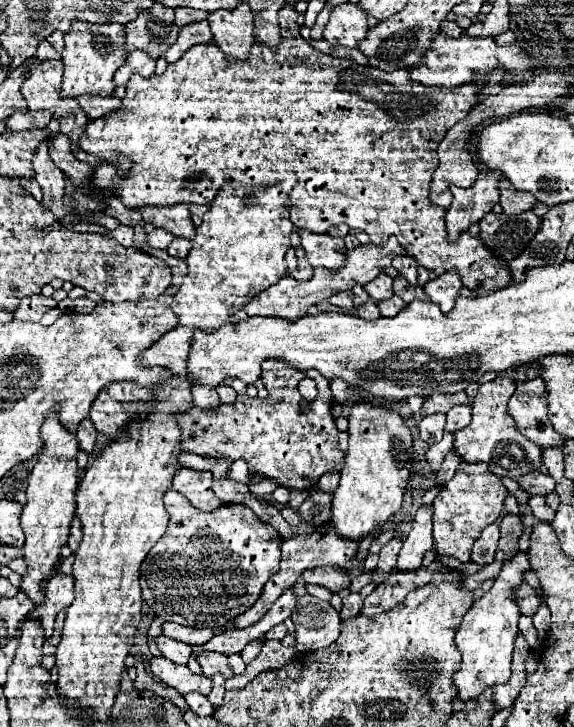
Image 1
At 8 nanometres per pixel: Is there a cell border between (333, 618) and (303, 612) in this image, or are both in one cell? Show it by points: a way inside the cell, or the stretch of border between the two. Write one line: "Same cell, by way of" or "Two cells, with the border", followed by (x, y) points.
Same cell, by way of (317, 616)

